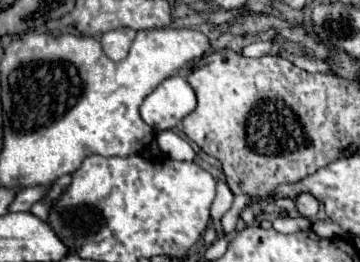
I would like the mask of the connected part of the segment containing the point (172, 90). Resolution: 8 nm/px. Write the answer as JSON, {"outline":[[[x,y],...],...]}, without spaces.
{"outline":[[[180,75],[164,79],[140,105],[140,117],[154,131],[176,127],[196,107],[194,89]]]}

